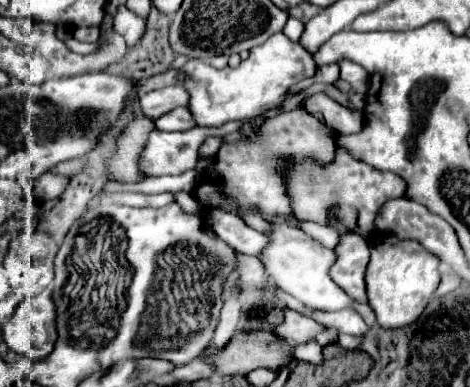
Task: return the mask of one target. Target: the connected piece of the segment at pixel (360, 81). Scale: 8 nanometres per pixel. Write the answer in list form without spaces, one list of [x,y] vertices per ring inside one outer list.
[[[348,60],[340,62],[340,78],[350,82],[352,92],[368,92],[368,72]]]

